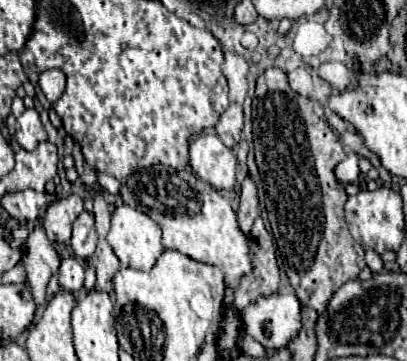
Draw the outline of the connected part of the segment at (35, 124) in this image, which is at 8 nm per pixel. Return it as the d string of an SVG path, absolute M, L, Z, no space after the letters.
M26 108L16 120L16 140L24 150L34 150L40 142L46 140L46 130L34 108Z

